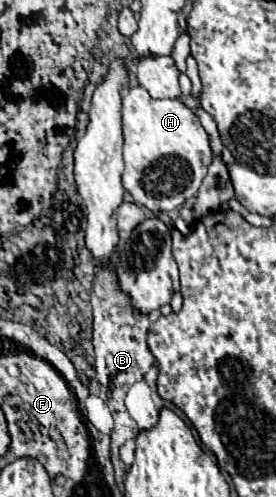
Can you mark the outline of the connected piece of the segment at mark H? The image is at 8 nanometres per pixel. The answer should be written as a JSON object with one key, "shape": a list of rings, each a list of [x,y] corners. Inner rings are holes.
{"shape":[[[130,88],[122,98],[122,136],[122,184],[138,206],[146,206],[152,212],[166,212],[184,206],[196,196],[213,154],[198,116],[180,98],[154,100],[146,88]]]}

